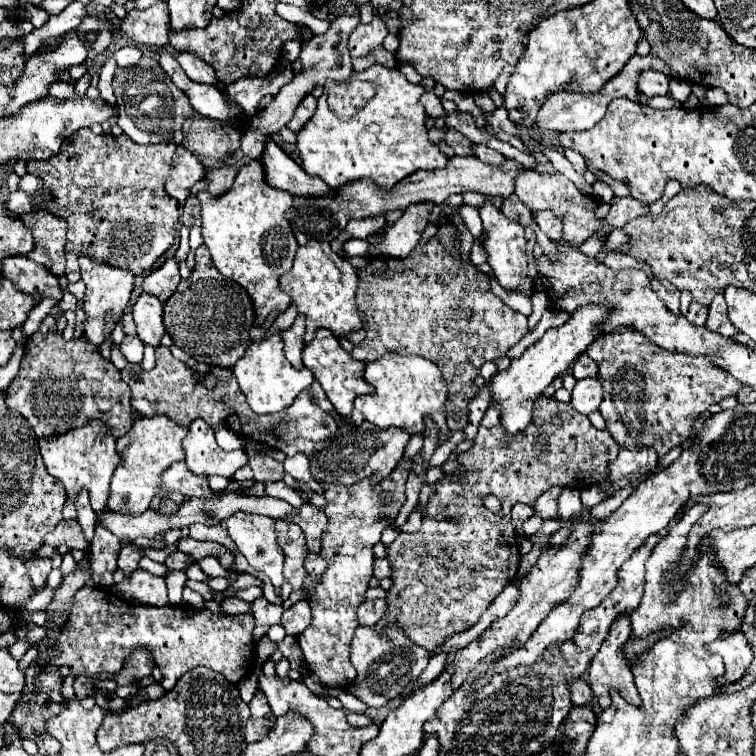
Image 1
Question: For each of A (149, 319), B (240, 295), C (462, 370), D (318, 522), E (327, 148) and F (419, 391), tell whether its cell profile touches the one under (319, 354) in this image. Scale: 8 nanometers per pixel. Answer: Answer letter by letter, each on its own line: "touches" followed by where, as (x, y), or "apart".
A: apart
B: apart
C: touches (356, 358)
D: apart
E: apart
F: touches (368, 383)

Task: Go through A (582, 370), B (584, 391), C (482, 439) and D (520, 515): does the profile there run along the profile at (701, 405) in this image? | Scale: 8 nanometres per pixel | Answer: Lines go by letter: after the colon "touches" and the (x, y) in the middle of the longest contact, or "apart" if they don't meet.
A: touches (594, 361)
B: touches (602, 392)
C: touches (613, 437)
D: apart

